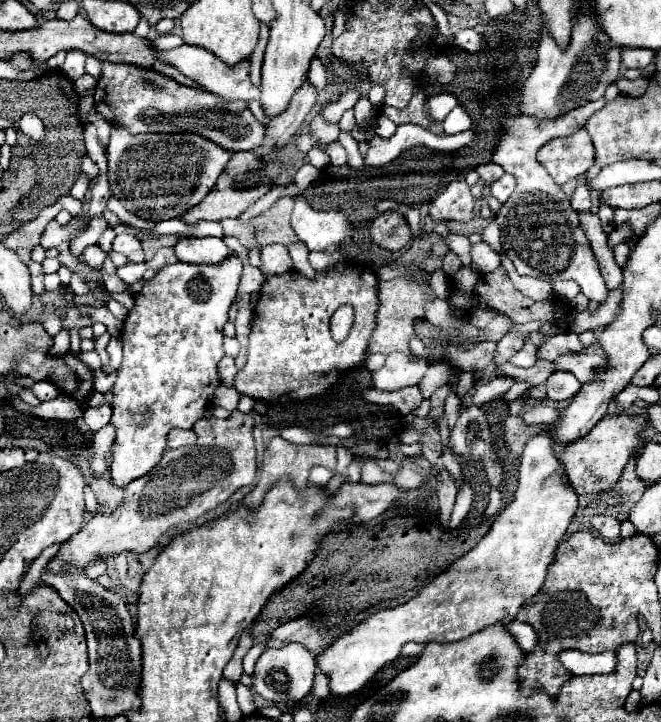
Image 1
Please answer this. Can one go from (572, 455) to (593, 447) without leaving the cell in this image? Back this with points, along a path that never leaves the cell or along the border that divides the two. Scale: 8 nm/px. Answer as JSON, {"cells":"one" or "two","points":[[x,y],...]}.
{"cells":"one","points":[[584,453]]}

